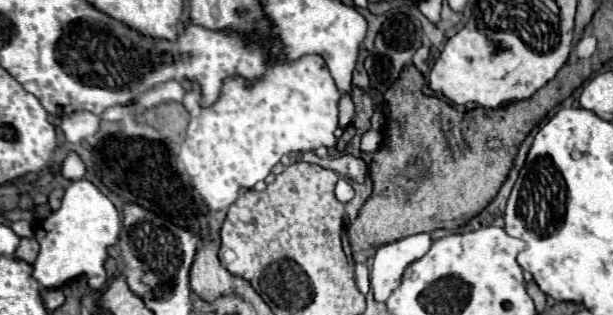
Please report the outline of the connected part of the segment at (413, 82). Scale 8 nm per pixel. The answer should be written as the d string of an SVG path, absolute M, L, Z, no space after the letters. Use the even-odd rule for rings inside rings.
M572 57L556 75L558 79L548 81L536 95L492 111L490 115L484 113L482 107L462 115L436 97L424 97L422 73L414 65L404 67L400 73L402 79L386 91L386 113L390 115L386 115L382 127L384 143L374 153L370 165L374 193L360 209L356 221L348 227L354 261L364 263L374 255L374 247L380 243L392 243L434 229L456 229L464 219L478 215L496 197L512 169L518 145L532 127L578 87L578 79L584 81L596 69L592 59L588 59L588 65L584 61L586 59ZM554 95L558 95L558 99L554 99ZM494 135L504 141L500 151L490 151L486 147L486 139Z

